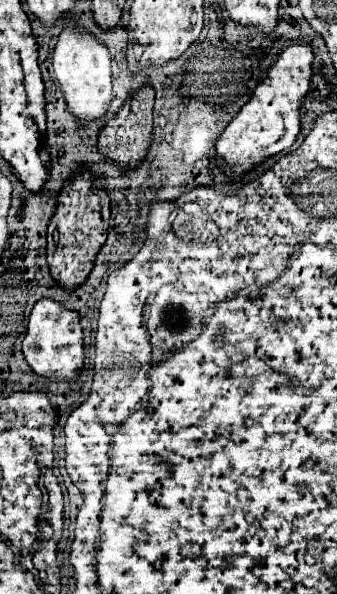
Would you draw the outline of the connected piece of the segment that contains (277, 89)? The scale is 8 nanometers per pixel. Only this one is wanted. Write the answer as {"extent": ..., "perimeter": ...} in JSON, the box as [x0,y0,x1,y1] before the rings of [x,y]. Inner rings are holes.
{"extent":[215,40,311,178],"perimeter":[[[293,40],[285,46],[275,62],[269,66],[267,76],[259,80],[251,98],[243,104],[239,114],[227,124],[219,136],[215,150],[217,160],[225,162],[225,174],[229,178],[239,178],[243,172],[251,170],[255,164],[263,162],[267,156],[279,154],[289,148],[299,134],[299,106],[309,90],[311,80],[311,46]]]}

